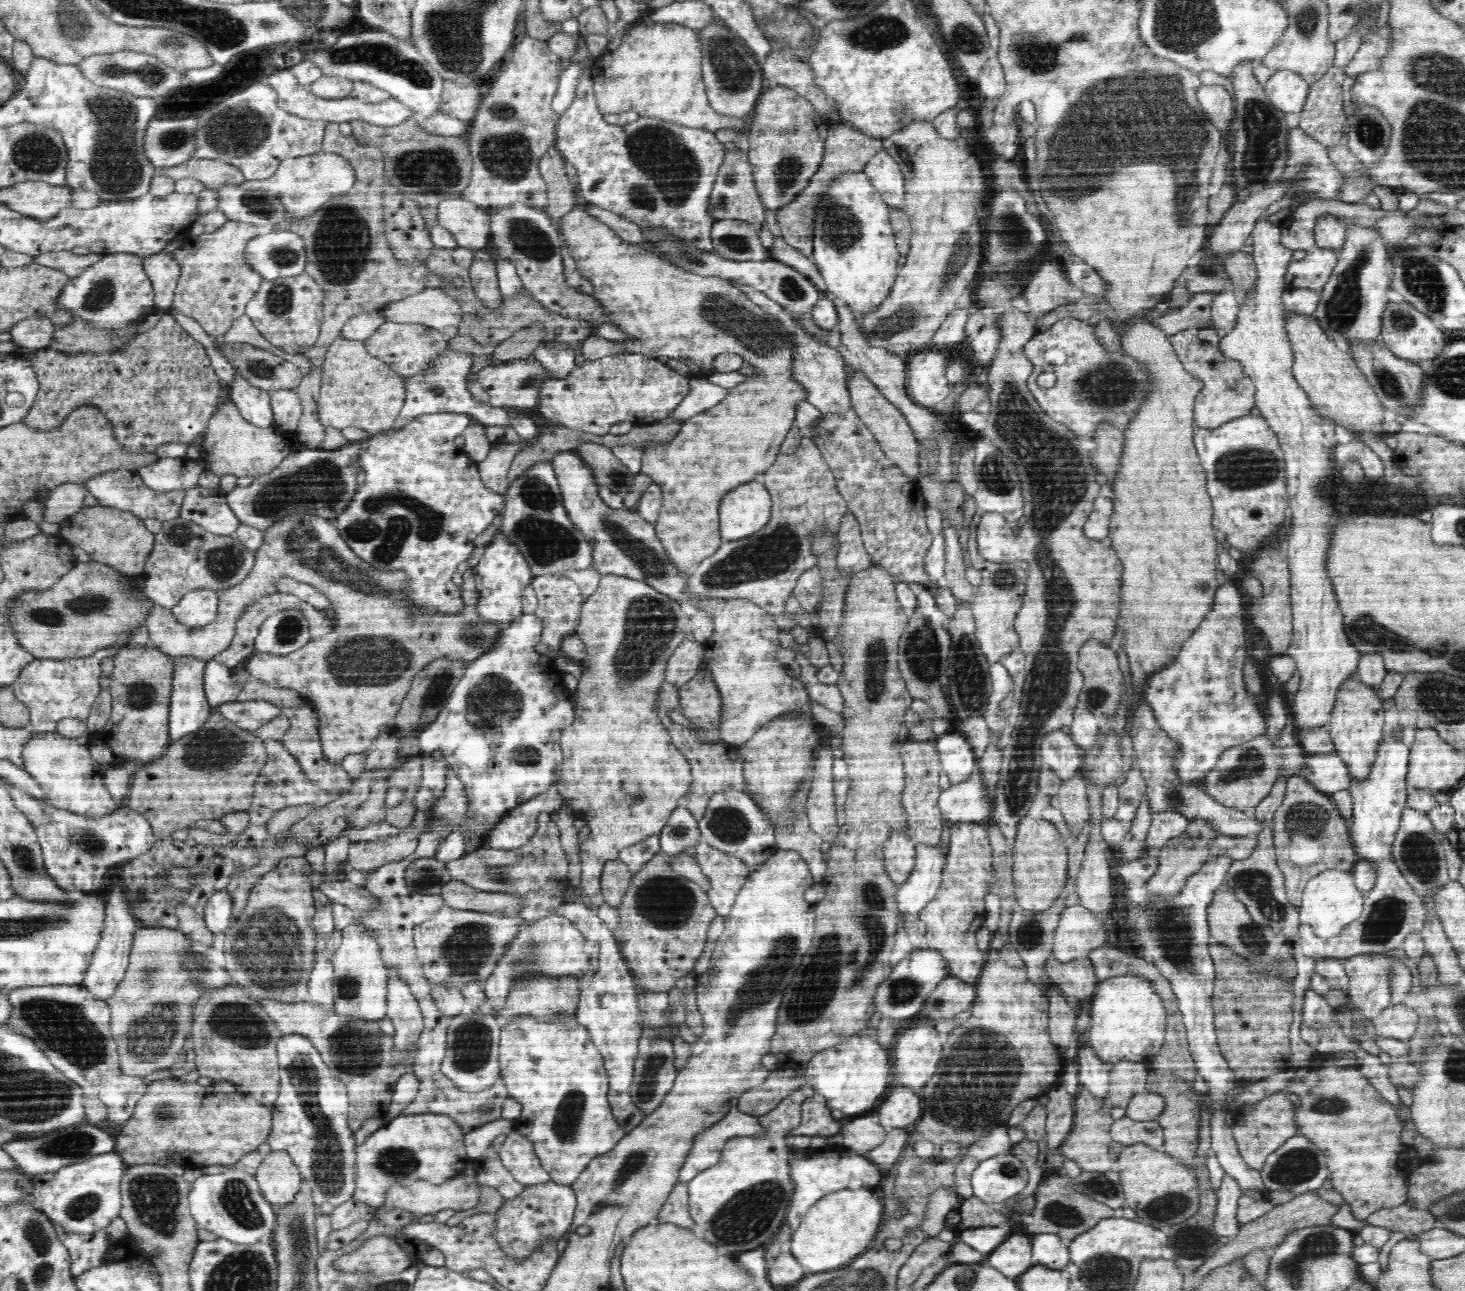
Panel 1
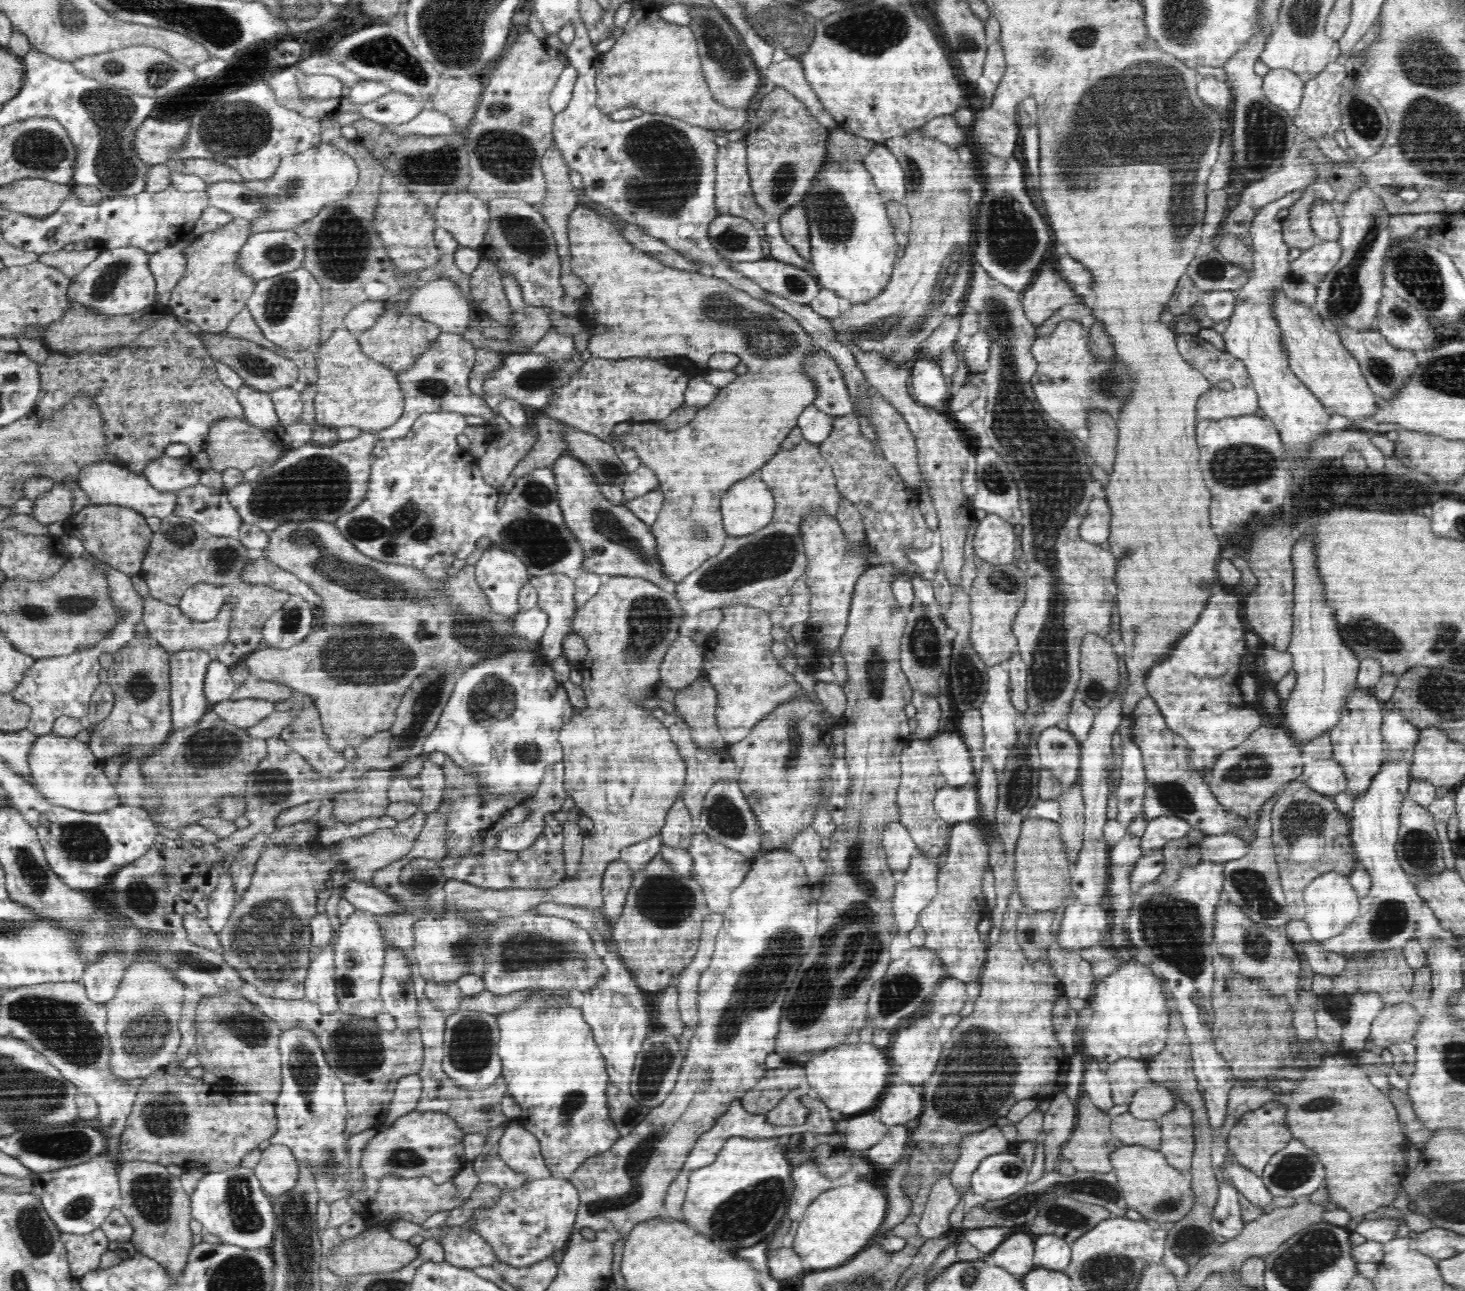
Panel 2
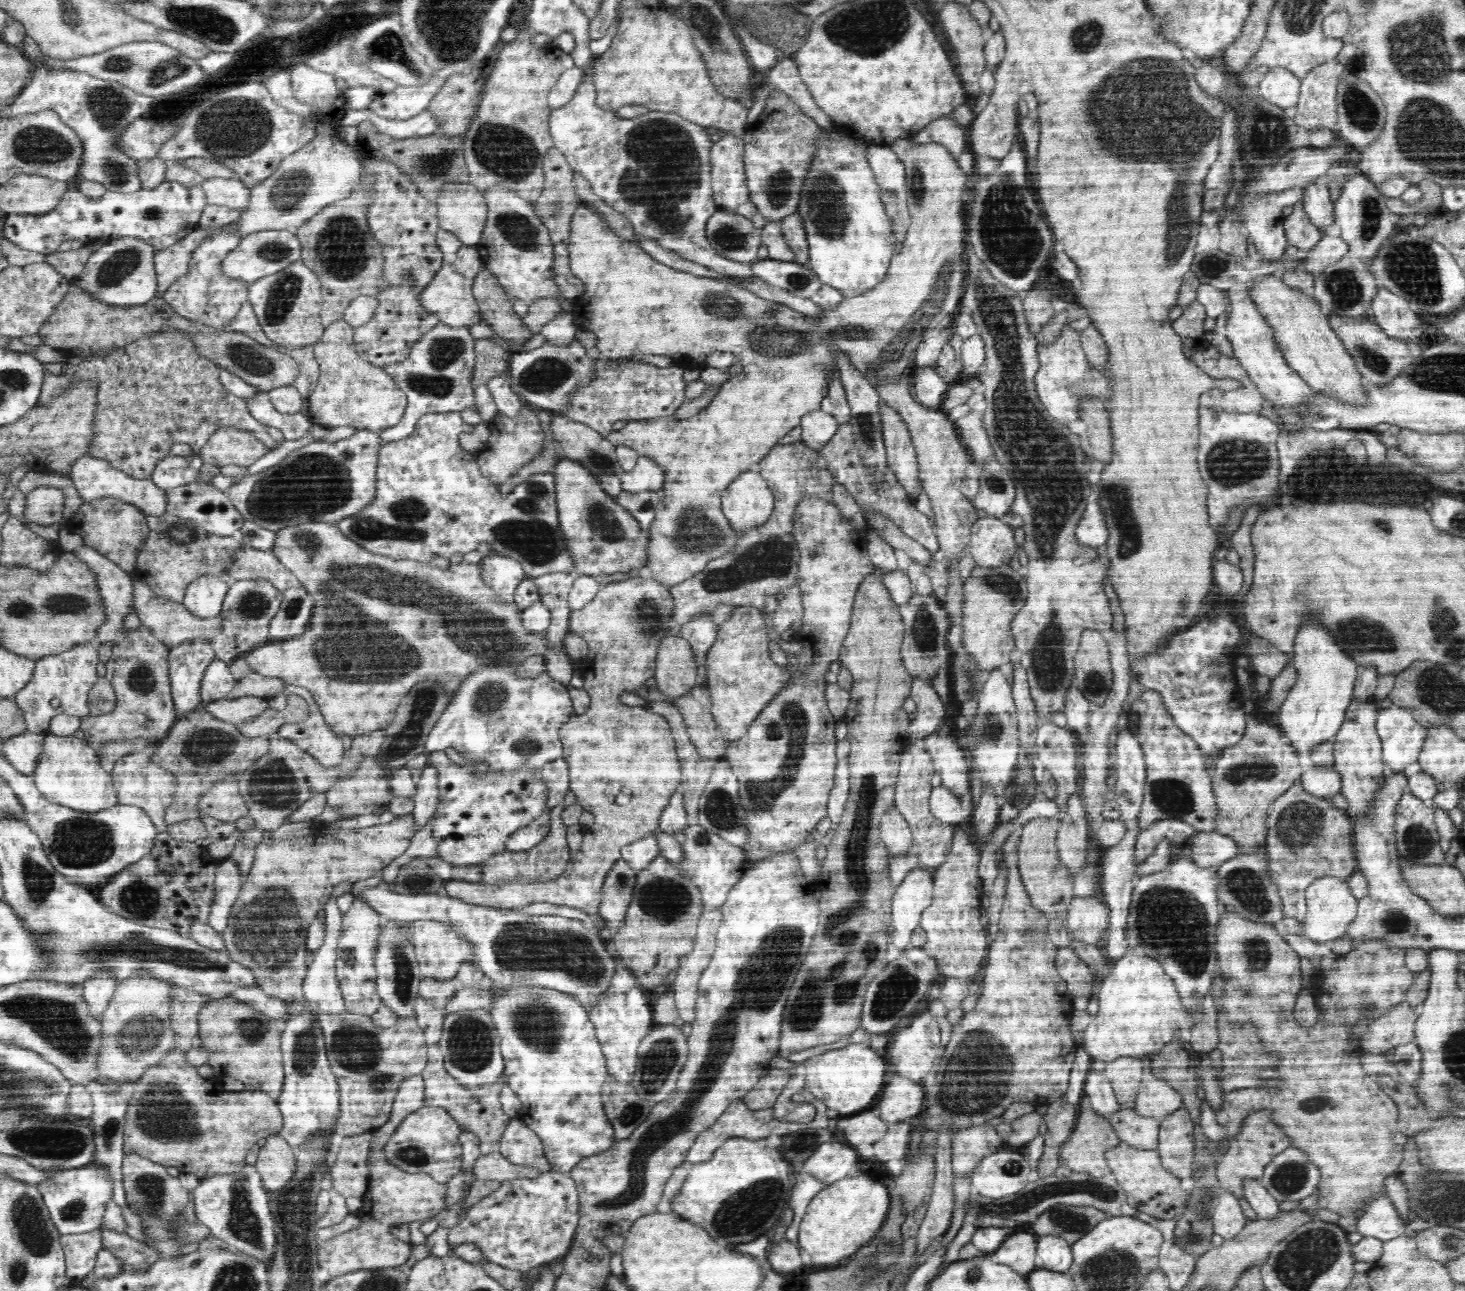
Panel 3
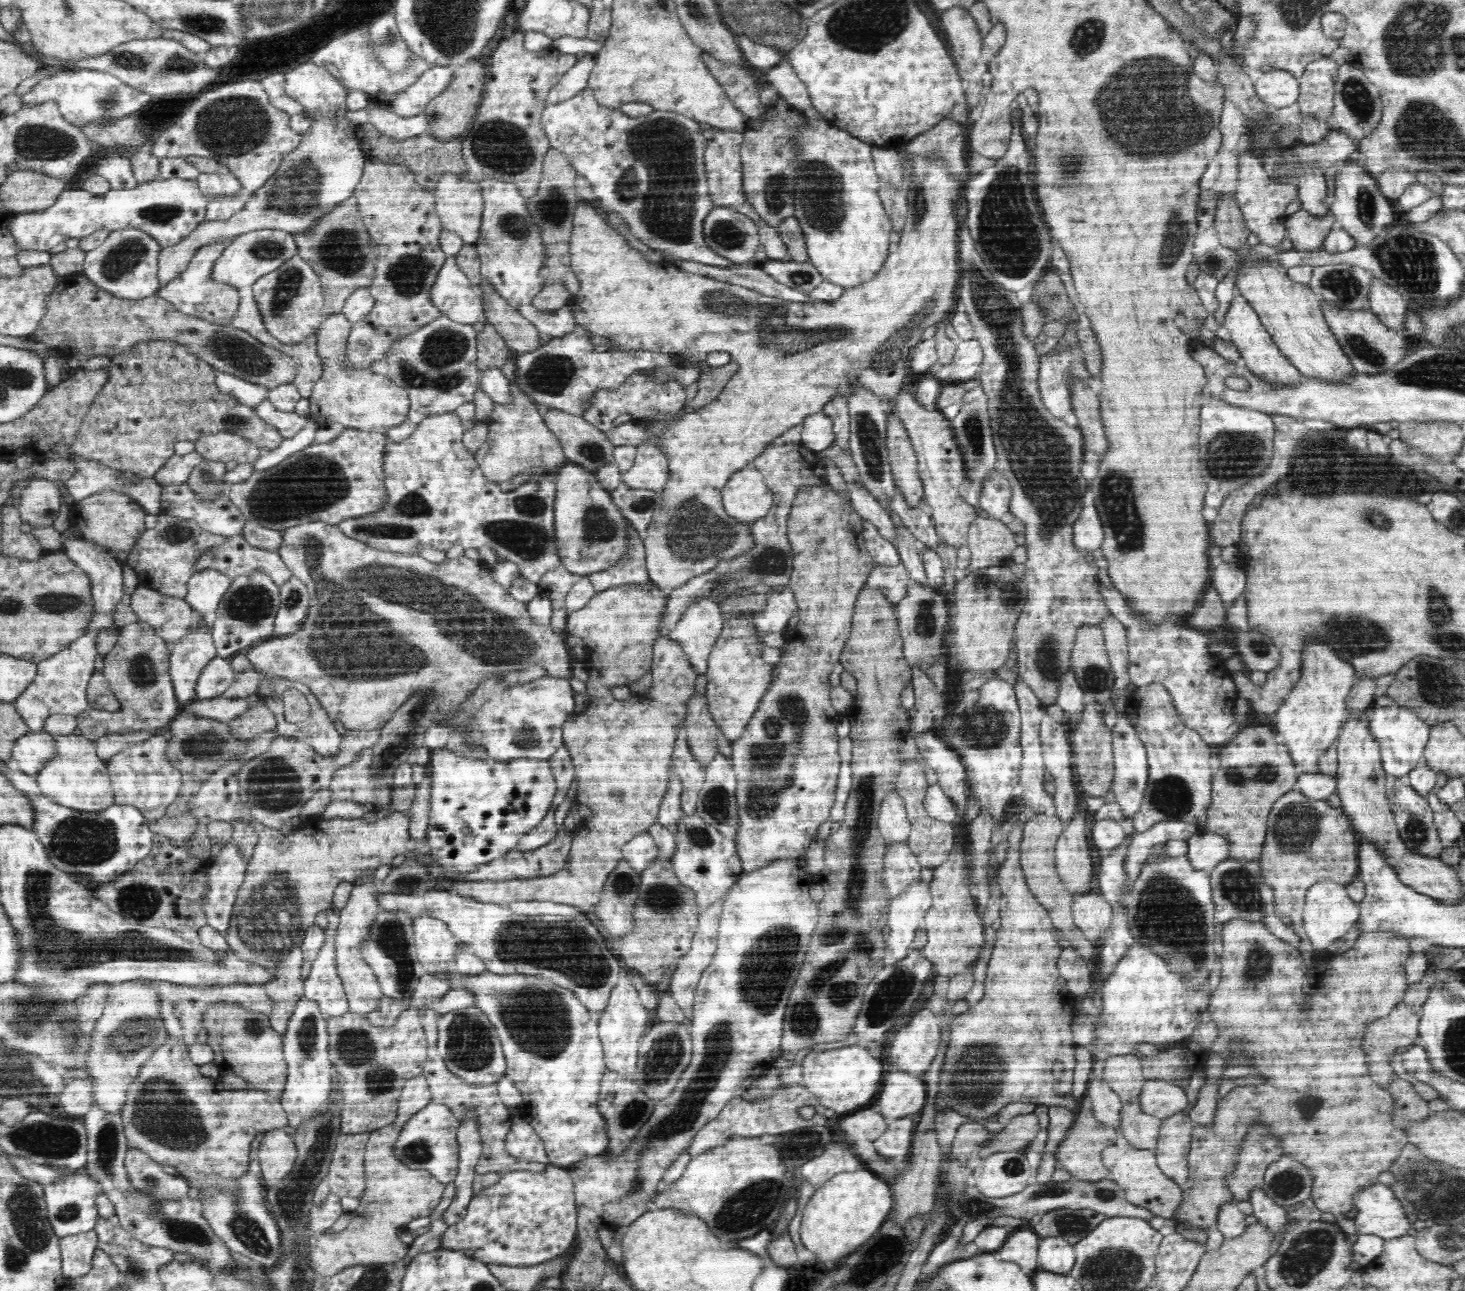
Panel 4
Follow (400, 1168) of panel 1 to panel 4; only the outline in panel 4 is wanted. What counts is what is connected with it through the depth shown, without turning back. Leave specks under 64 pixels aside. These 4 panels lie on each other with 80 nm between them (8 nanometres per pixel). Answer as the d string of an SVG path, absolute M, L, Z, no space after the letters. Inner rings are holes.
M431 1101L402 1126L393 1153L412 1170L426 1170L444 1185L452 1183L459 1165L457 1130L460 1124L445 1104Z

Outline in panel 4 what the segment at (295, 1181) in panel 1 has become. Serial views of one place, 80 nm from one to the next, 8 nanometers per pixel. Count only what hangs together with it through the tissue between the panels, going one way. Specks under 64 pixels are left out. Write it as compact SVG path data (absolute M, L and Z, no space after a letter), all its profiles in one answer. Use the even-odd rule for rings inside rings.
M275 1129L264 1133L258 1150L261 1178L265 1184L275 1186L292 1172L297 1159L297 1148L293 1137L286 1129Z

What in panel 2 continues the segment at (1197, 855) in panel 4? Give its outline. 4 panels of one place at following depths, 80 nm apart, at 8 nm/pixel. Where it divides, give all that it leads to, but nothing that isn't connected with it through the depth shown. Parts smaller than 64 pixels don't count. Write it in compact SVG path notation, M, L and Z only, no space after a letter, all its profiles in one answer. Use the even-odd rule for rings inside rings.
M1234 833L1204 836L1199 844L1199 852L1204 862L1226 863L1242 858L1250 846L1250 841Z

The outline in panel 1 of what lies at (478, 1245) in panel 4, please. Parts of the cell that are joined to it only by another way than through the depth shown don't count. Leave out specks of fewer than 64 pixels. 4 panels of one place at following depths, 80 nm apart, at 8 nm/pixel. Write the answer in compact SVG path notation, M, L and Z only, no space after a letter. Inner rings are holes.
M551 1180L528 1186L514 1200L505 1200L496 1212L494 1236L508 1258L524 1260L532 1257L532 1253L548 1239L556 1239L568 1235L576 1210L577 1198L571 1186L556 1184Z

